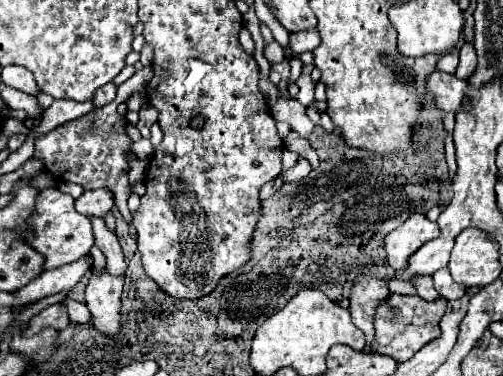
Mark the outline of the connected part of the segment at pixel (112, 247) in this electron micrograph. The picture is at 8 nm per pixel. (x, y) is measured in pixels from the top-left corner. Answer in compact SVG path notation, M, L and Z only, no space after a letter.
M91 217L91 225L93 225L93 235L95 235L95 245L103 251L105 259L107 259L107 271L111 271L111 275L123 275L125 273L125 261L123 261L123 253L121 253L121 245L117 241L115 231L111 231L103 219Z

